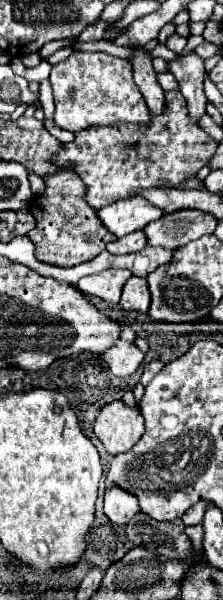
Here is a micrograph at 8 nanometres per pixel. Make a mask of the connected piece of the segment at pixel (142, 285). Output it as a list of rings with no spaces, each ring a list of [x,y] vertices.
[[[130,277],[122,289],[120,305],[122,305],[122,309],[128,309],[128,311],[146,313],[150,307],[148,281],[142,277]]]

